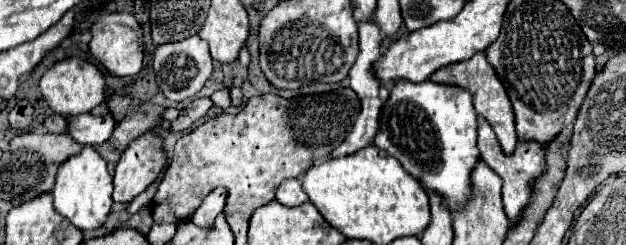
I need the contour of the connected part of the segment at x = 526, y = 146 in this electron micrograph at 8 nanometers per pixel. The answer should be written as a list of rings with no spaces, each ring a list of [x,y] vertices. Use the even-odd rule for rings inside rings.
[[[477,116],[477,124],[479,124],[479,130],[477,130],[479,132],[477,148],[481,152],[481,160],[503,178],[503,206],[505,206],[505,212],[507,212],[509,220],[515,222],[519,218],[521,210],[529,204],[531,184],[545,170],[545,160],[543,160],[545,148],[541,144],[537,144],[535,140],[529,140],[529,142],[521,142],[519,140],[517,146],[515,146],[515,150],[513,150],[513,154],[505,154],[503,148],[499,146],[499,140],[497,140],[491,124],[483,116]]]

